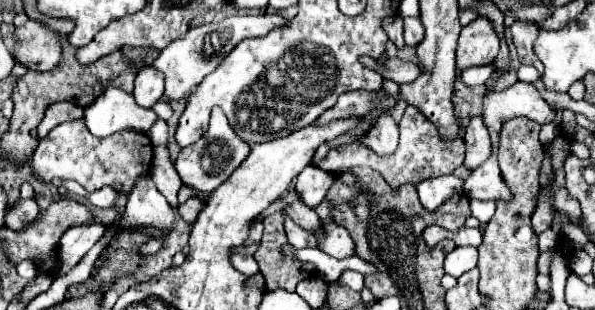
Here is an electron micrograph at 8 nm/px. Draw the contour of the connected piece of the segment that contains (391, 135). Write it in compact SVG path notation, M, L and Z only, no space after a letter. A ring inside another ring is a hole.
M384 110L376 124L358 138L358 142L362 146L368 146L372 152L380 154L380 156L386 156L386 154L392 154L398 146L398 124L394 122L394 118Z

